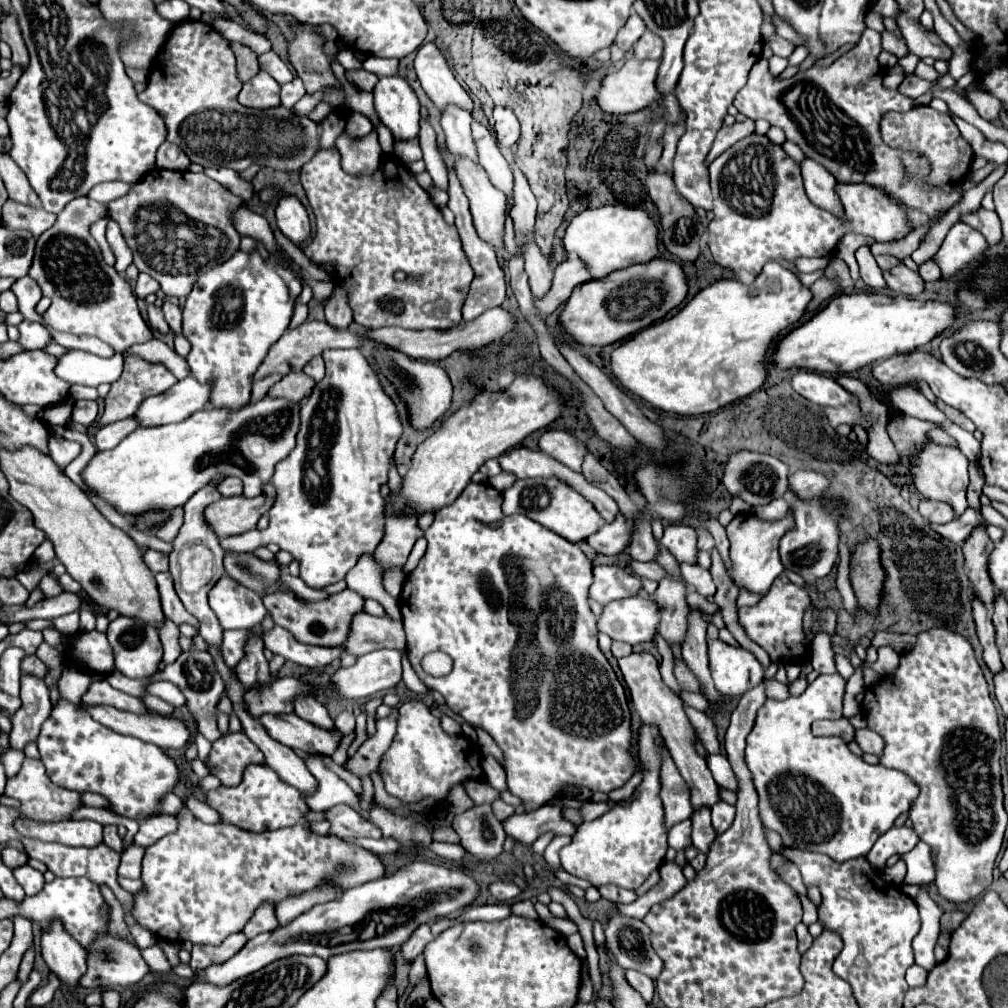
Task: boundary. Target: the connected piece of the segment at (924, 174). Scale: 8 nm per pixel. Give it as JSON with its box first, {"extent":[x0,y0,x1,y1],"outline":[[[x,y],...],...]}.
{"extent":[734,30,962,222],"outline":[[[866,30],[862,34],[860,42],[850,52],[840,56],[834,64],[830,64],[830,66],[814,64],[805,72],[798,72],[794,78],[788,78],[788,80],[782,80],[782,78],[776,78],[774,74],[770,74],[768,60],[760,58],[752,66],[746,86],[736,94],[734,106],[746,118],[752,118],[752,120],[764,118],[772,126],[780,126],[782,130],[786,130],[786,138],[796,142],[808,158],[816,160],[828,172],[832,172],[838,182],[868,182],[872,186],[886,188],[890,194],[904,200],[904,204],[908,208],[918,208],[920,212],[930,216],[930,222],[934,222],[936,218],[944,216],[950,210],[950,206],[954,206],[962,200],[962,188],[952,186],[952,184],[944,184],[944,186],[938,186],[938,188],[930,186],[926,182],[926,178],[930,176],[930,164],[924,156],[920,156],[916,152],[894,150],[894,148],[884,144],[884,140],[880,136],[882,116],[890,110],[908,112],[912,108],[912,98],[902,96],[898,90],[888,90],[882,84],[884,70],[878,64],[878,54],[880,52],[882,52],[880,32]]]}

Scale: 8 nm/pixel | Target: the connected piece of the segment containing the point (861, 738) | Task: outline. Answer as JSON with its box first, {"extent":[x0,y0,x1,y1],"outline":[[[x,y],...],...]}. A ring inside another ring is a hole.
{"extent":[856,728,884,756],"outline":[[[864,728],[864,730],[856,730],[856,742],[858,746],[868,752],[868,754],[876,754],[880,756],[882,754],[882,748],[884,748],[884,740],[882,736],[878,736],[876,732]]]}

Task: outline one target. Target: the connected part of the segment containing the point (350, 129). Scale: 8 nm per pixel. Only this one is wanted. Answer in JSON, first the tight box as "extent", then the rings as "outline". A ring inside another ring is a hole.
{"extent":[346,112,370,140],"outline":[[[352,112],[348,116],[348,122],[346,122],[346,134],[352,138],[352,140],[360,140],[362,136],[370,134],[370,120],[366,116],[362,116],[360,112]]]}

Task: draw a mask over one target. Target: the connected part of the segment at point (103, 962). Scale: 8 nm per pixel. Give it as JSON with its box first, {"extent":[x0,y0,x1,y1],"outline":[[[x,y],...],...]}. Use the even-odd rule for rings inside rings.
{"extent":[80,934,150,990],"outline":[[[106,934],[106,936],[98,936],[96,942],[92,944],[92,948],[88,950],[88,970],[82,976],[80,984],[82,984],[82,988],[88,988],[88,990],[132,986],[132,984],[138,984],[148,972],[150,972],[150,968],[134,944],[128,944],[124,940],[118,940],[118,938],[112,938]]]}

